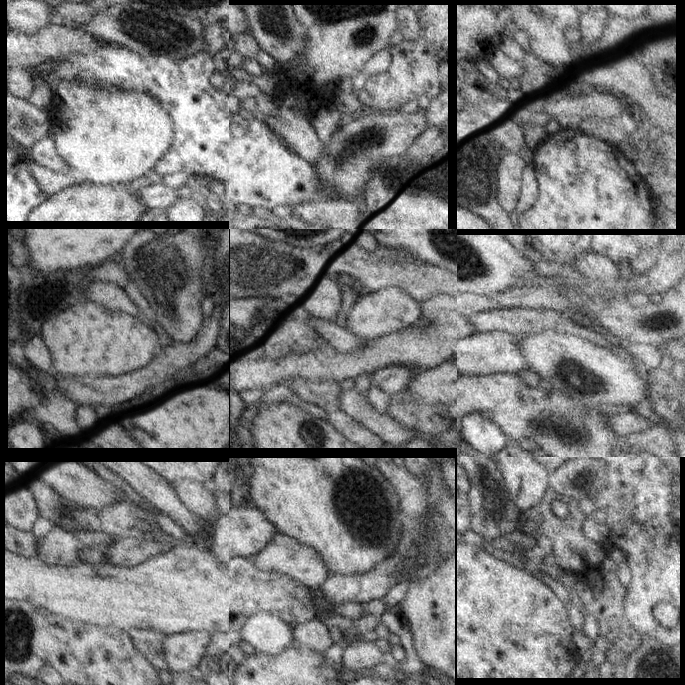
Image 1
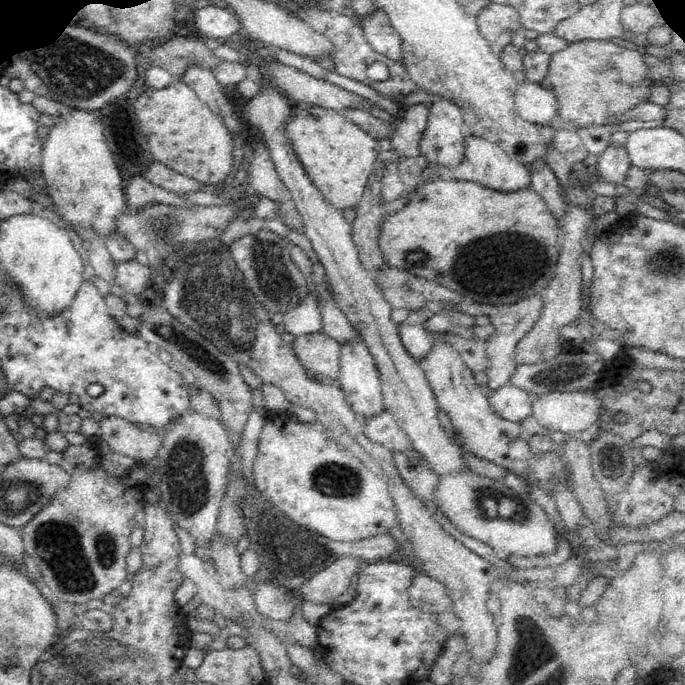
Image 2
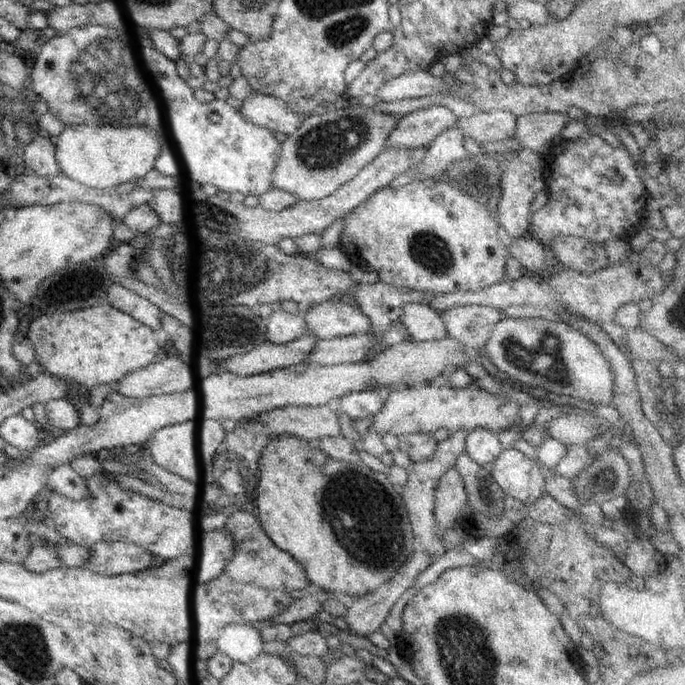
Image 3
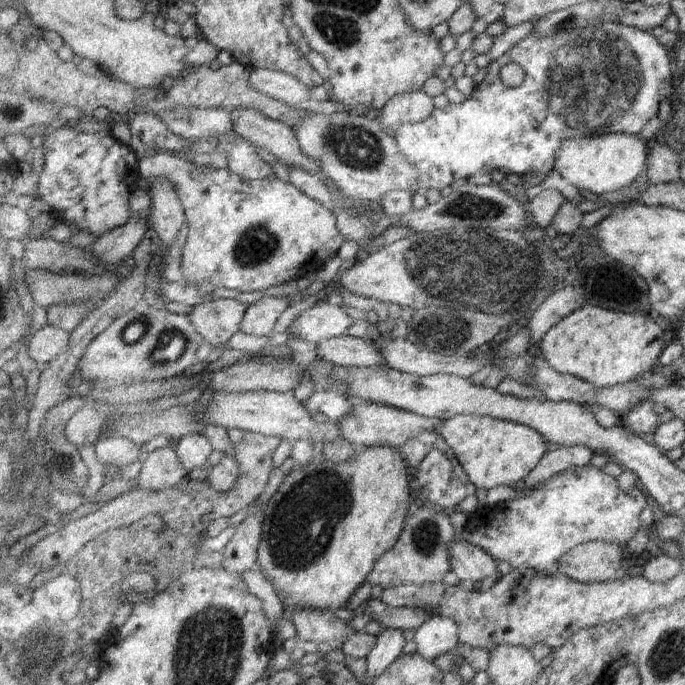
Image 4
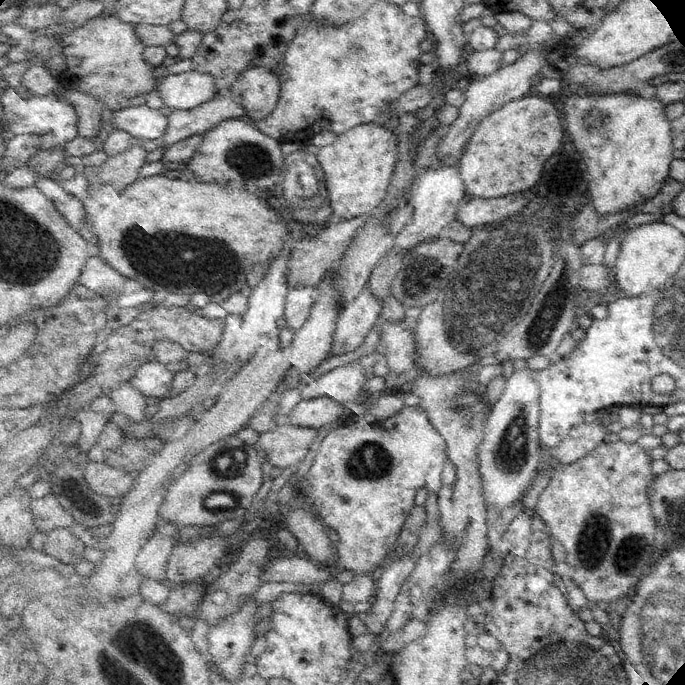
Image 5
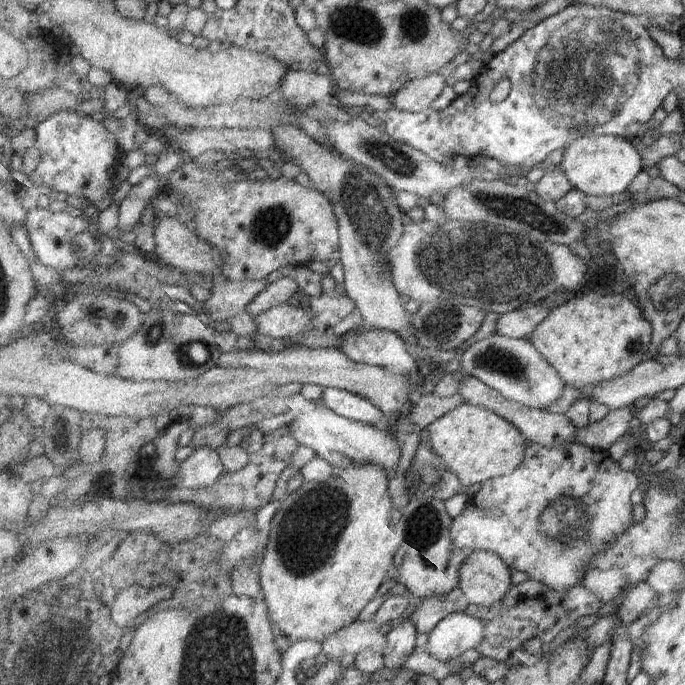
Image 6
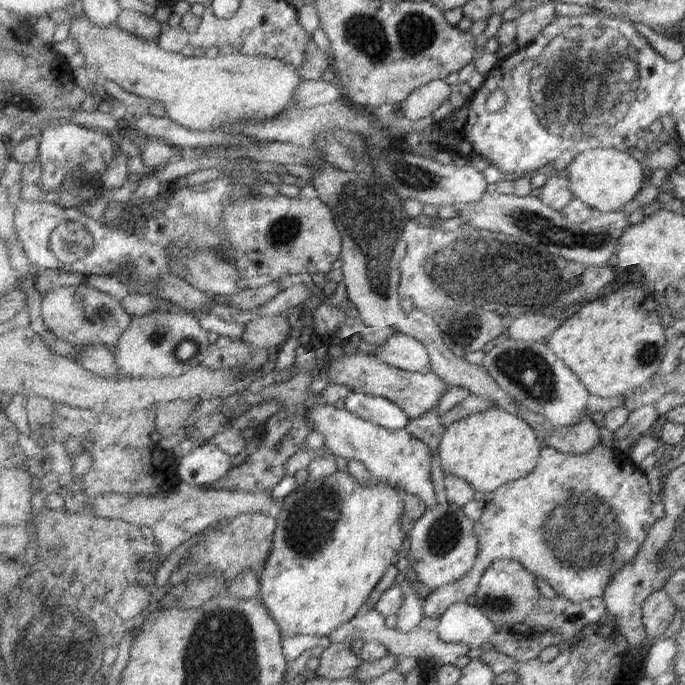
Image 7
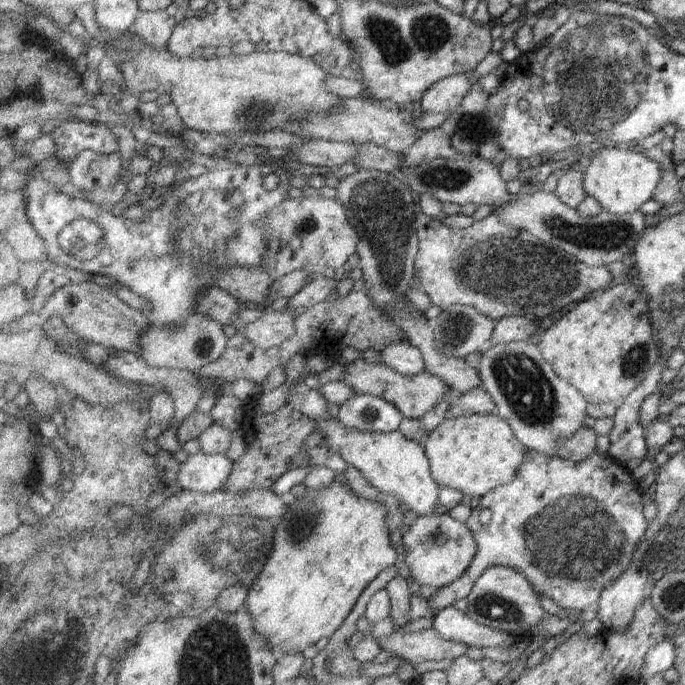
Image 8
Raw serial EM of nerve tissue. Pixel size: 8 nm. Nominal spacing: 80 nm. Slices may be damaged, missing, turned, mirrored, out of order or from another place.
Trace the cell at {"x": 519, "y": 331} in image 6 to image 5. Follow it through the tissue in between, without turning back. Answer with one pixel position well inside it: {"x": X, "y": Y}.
{"x": 475, "y": 211}

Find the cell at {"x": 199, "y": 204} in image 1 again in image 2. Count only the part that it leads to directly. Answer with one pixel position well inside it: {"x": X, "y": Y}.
{"x": 130, "y": 274}

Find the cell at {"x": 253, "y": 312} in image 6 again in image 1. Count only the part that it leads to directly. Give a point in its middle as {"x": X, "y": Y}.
{"x": 442, "y": 309}

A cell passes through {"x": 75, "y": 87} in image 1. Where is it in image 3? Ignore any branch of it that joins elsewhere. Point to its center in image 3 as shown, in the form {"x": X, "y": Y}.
{"x": 103, "y": 157}

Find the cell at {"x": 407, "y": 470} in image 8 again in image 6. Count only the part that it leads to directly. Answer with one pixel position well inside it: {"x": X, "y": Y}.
{"x": 326, "y": 432}

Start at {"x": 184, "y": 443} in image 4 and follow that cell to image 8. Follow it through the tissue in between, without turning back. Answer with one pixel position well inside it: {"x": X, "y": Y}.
{"x": 206, "y": 473}

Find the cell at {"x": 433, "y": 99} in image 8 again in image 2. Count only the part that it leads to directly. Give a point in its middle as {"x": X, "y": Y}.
{"x": 124, "y": 436}

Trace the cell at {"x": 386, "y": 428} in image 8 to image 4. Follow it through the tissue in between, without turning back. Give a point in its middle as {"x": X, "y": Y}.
{"x": 331, "y": 403}

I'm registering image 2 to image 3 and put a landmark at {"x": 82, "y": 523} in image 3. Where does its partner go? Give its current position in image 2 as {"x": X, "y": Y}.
{"x": 327, "y": 17}

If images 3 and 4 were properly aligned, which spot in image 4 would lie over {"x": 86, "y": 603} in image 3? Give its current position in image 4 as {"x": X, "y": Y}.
{"x": 610, "y": 604}

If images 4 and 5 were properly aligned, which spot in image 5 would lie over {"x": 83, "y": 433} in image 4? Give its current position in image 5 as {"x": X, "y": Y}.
{"x": 101, "y": 480}

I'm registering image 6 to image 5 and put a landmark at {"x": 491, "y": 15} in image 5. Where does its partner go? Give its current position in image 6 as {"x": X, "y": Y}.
{"x": 684, "y": 436}

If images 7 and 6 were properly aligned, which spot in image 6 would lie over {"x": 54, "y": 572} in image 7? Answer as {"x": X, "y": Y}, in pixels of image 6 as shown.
{"x": 52, "y": 582}

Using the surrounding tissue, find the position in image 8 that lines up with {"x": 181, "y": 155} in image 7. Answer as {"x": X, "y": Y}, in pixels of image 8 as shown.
{"x": 191, "y": 152}

